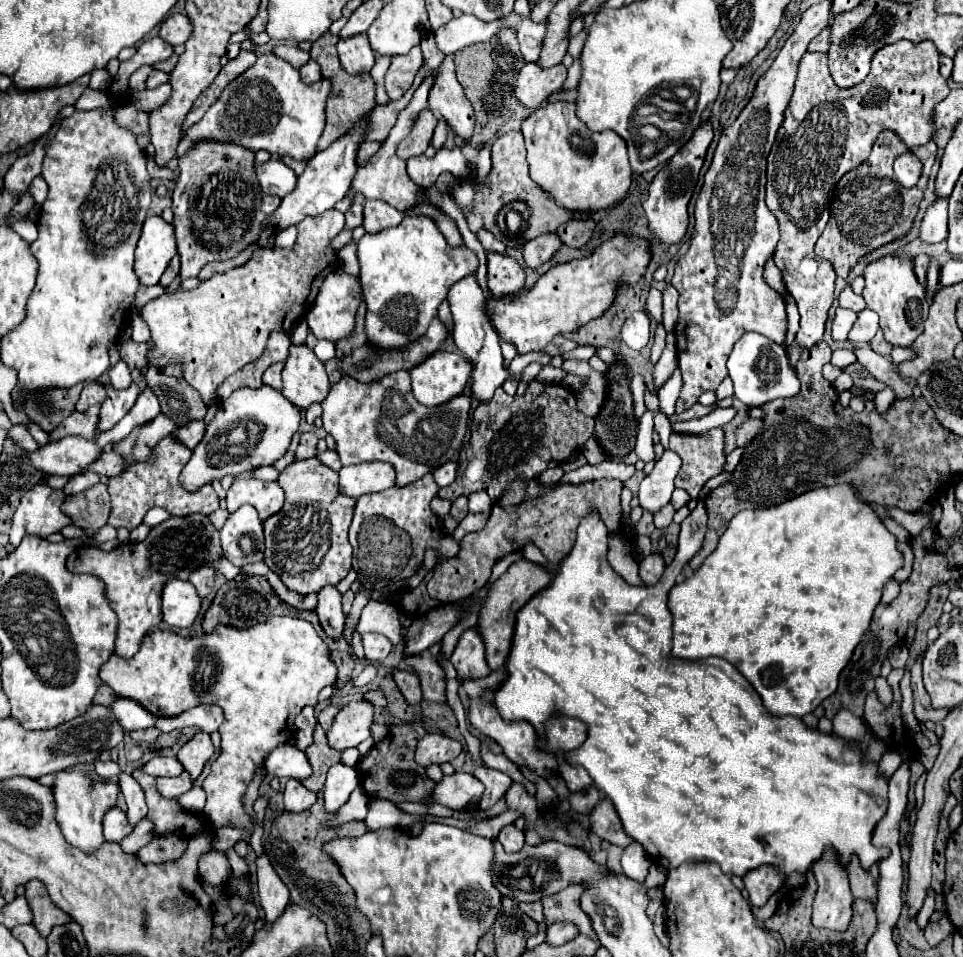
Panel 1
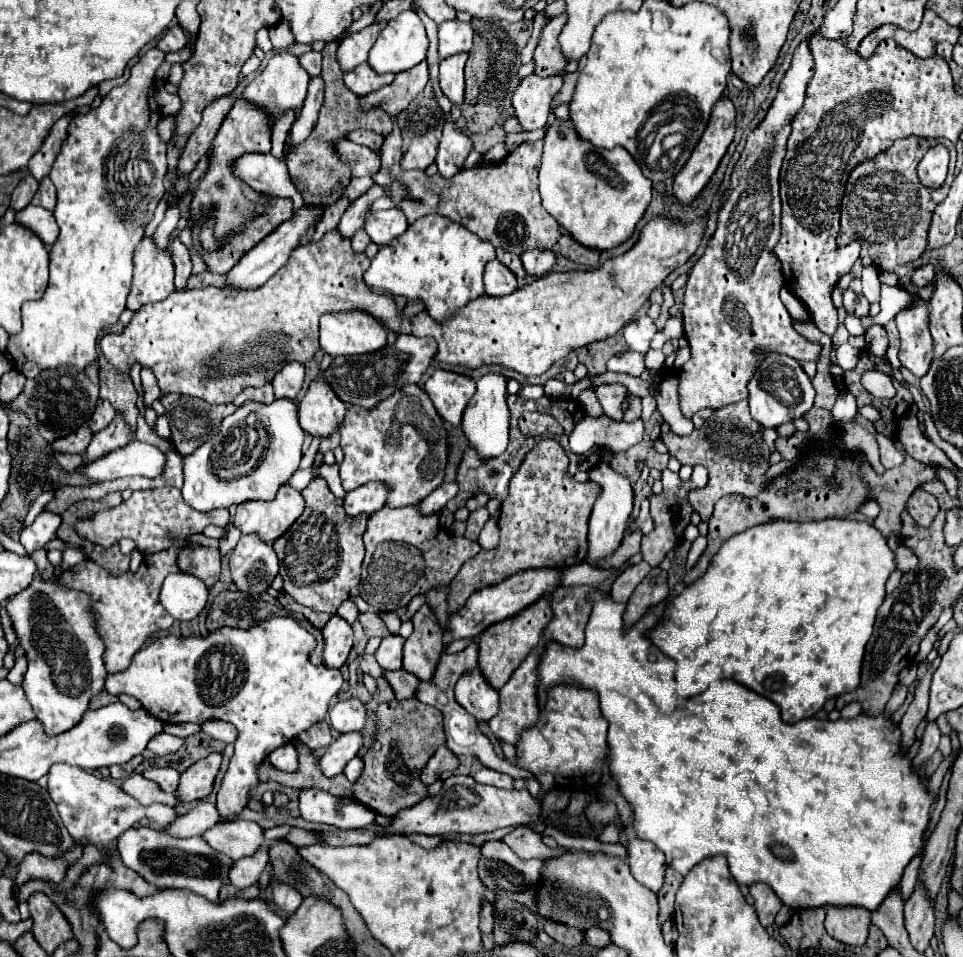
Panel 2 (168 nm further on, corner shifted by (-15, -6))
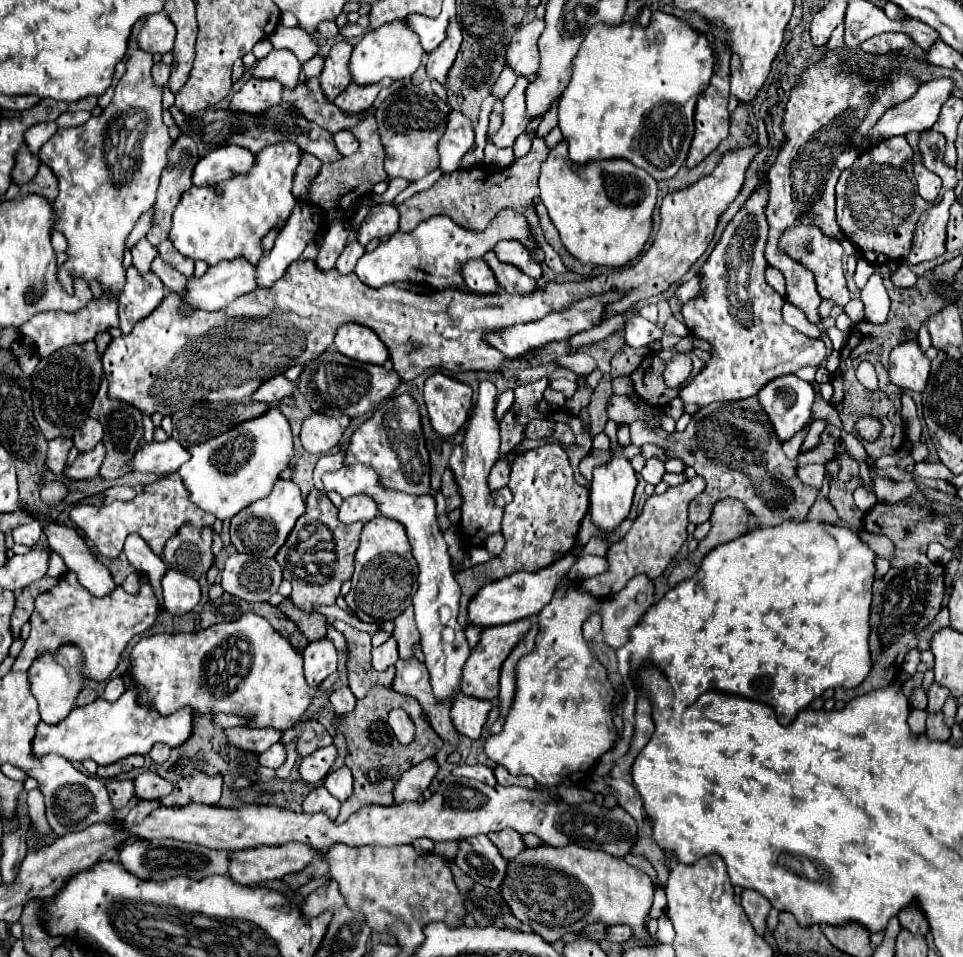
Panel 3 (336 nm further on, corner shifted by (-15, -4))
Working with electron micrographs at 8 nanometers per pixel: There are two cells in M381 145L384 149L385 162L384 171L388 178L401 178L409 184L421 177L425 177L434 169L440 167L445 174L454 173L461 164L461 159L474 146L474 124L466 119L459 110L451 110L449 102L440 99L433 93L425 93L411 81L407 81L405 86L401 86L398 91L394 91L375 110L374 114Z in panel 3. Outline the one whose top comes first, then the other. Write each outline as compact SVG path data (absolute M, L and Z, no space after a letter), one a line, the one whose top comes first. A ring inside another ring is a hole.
M411 81L394 91L375 110L375 120L384 149L384 171L388 178L401 178L409 184L440 167L438 143L449 121L451 106L433 93L425 93Z
M451 110L443 137L438 143L440 169L454 173L461 164L461 159L474 146L474 124L466 119L459 110Z

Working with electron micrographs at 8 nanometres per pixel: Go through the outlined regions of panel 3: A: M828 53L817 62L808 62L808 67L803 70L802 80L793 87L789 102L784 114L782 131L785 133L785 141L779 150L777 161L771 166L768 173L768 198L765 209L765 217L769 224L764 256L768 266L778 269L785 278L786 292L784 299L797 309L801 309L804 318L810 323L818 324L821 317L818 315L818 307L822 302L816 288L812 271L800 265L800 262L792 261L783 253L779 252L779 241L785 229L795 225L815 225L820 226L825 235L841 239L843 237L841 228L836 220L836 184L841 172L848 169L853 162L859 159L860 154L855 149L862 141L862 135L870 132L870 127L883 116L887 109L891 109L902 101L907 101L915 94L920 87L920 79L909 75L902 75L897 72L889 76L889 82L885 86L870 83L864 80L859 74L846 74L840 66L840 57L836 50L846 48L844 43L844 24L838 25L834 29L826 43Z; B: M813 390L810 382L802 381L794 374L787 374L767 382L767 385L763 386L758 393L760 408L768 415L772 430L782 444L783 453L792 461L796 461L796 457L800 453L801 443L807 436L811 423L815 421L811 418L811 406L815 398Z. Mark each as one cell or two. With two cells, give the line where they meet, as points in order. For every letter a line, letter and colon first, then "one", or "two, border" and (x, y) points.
A: one
B: two, border (810, 416), (808, 423), (782, 444)

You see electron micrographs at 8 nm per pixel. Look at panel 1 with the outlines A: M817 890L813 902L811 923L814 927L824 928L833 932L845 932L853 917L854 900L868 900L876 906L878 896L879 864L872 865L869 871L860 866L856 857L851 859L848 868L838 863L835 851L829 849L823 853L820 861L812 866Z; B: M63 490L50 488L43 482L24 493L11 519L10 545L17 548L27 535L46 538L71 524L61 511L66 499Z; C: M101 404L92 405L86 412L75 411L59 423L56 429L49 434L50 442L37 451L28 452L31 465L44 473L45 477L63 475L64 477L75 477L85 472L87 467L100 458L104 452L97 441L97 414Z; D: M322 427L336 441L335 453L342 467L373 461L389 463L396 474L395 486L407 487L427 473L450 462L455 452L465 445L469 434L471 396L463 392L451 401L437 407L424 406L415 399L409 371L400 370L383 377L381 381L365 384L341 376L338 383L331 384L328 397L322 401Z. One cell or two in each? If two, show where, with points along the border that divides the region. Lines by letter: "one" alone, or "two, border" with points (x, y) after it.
A: two, border (846, 868), (851, 896), (854, 899)
B: one
C: two, border (96, 440), (89, 440), (79, 435), (66, 435), (50, 442)
D: one

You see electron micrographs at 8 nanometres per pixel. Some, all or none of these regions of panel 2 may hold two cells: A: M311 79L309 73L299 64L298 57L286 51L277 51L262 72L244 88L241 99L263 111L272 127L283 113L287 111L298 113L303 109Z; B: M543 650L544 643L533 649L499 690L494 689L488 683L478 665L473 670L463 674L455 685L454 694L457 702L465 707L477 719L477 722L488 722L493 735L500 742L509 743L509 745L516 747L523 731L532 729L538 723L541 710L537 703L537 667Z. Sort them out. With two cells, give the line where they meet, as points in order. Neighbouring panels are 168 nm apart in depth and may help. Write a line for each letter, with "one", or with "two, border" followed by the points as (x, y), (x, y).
A: one
B: two, border (498, 690), (498, 710), (488, 721)

